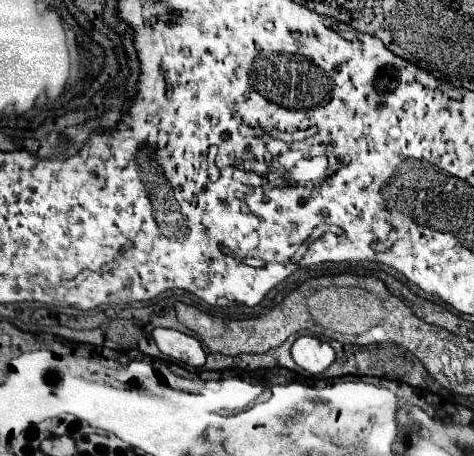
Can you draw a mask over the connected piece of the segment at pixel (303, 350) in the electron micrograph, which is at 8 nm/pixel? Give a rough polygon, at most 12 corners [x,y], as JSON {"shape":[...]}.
{"shape":[[299,337],[293,347],[295,363],[311,375],[321,375],[335,361],[329,343]]}

